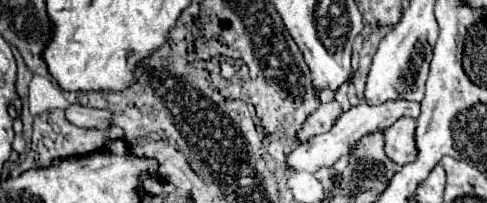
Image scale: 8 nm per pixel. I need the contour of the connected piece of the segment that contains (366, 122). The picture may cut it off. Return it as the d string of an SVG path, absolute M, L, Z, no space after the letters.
M363 99L353 105L347 113L343 113L339 119L337 119L337 125L333 125L331 131L323 133L323 135L317 135L305 143L299 143L289 155L287 155L287 167L295 173L301 173L301 171L307 171L307 173L315 173L319 171L321 167L331 167L333 163L337 163L345 153L347 149L353 149L355 141L375 129L385 129L389 125L393 125L393 121L399 121L401 117L413 117L417 119L421 113L421 107L419 103L413 103L413 101L389 101L389 103L383 103L383 105L377 105L377 107L369 107Z

